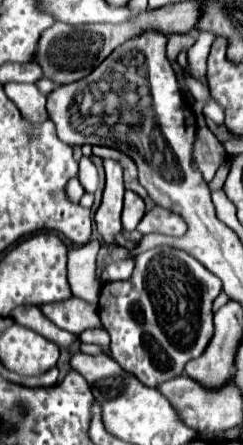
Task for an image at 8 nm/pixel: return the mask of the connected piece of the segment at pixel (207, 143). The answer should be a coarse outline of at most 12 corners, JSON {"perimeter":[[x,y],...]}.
{"perimeter":[[197,117],[195,167],[209,183],[223,161],[225,149]]}

